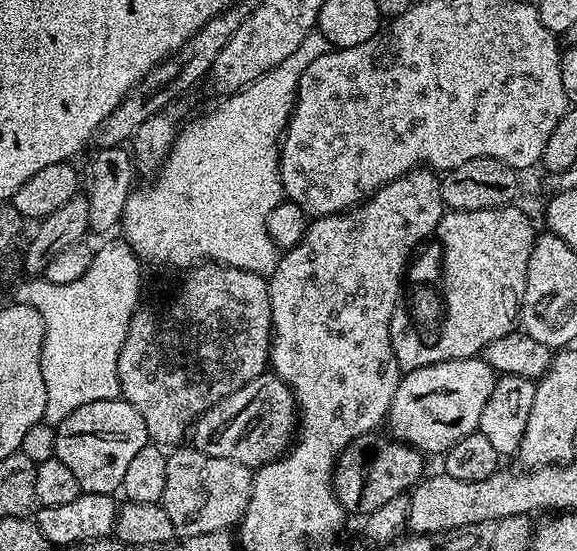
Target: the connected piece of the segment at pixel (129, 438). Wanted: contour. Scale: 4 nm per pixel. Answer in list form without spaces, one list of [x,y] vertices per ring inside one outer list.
[[[101,400],[88,402],[64,422],[56,425],[56,446],[54,455],[68,470],[76,482],[80,482],[83,492],[95,492],[105,496],[117,493],[124,482],[124,473],[132,463],[132,457],[150,440],[148,430],[144,426],[144,418],[127,400]]]

